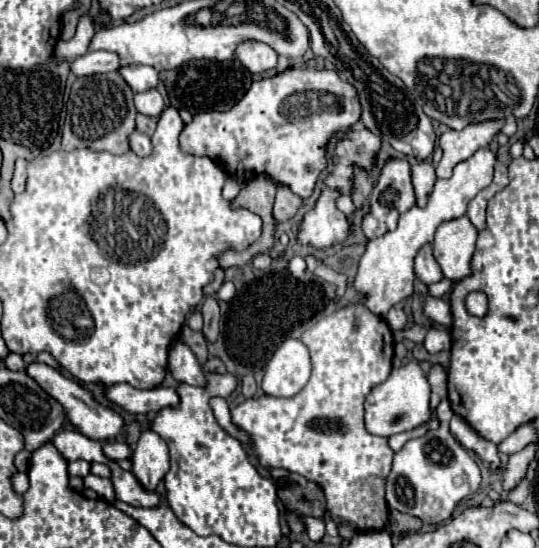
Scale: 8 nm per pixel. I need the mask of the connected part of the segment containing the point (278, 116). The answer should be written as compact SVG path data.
M289 68L271 78L263 78L251 84L247 94L227 112L199 112L187 122L179 136L179 146L183 152L193 156L207 156L221 164L227 176L237 176L241 180L251 174L267 174L273 182L289 186L293 194L309 198L315 190L319 174L327 168L327 144L329 140L345 128L351 128L361 116L361 104L357 100L355 88L341 80L335 70L313 70L313 68Z

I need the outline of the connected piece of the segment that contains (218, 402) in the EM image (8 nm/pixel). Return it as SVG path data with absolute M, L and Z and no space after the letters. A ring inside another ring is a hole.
M213 398L213 400L211 400L211 408L213 408L213 412L215 412L217 422L221 424L221 428L223 428L227 434L231 434L233 438L237 438L241 444L249 444L249 446L253 444L251 436L249 436L243 428L239 428L237 424L233 424L231 414L229 414L229 404L227 404L223 398Z

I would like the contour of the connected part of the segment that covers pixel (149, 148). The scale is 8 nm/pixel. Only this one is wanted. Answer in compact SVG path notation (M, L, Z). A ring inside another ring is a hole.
M133 132L131 136L131 150L137 154L137 156L151 156L153 154L153 144L151 144L151 138L141 134L141 132Z

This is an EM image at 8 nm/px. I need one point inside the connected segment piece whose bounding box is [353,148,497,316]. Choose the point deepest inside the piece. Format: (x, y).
(385, 276)

